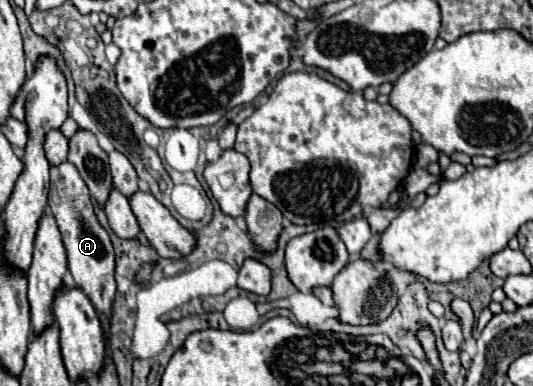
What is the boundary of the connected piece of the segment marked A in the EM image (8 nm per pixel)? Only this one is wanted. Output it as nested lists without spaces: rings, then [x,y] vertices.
[[[63,162],[59,166],[51,168],[51,190],[49,190],[49,210],[57,220],[59,232],[63,236],[63,244],[67,250],[67,262],[69,262],[69,272],[83,288],[83,292],[89,296],[93,306],[99,312],[105,338],[107,338],[107,328],[109,328],[109,310],[111,302],[115,296],[115,252],[111,248],[111,240],[103,226],[97,222],[89,198],[87,184],[79,176],[77,168],[71,162]]]

